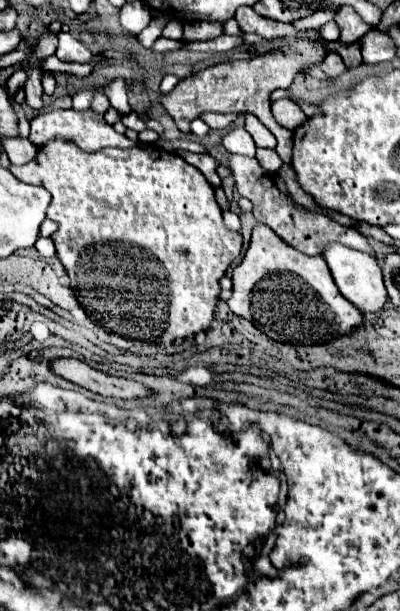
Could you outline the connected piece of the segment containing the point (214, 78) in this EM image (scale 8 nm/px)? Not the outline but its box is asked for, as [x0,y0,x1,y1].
[158,28,326,162]

